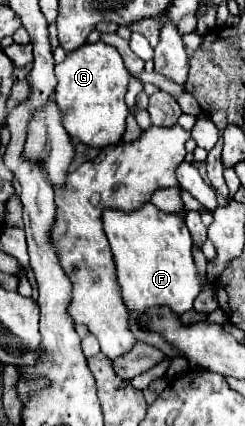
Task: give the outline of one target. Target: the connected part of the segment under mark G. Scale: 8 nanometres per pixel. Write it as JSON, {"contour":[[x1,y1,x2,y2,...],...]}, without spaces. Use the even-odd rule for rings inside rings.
{"contour":[[103,42,85,44,67,54,67,58,55,66,57,94,55,102,63,114,63,126,67,134,93,148,105,148,119,144,125,132,125,118,129,110,125,106,125,94,129,84,129,72,123,64,117,48]]}

